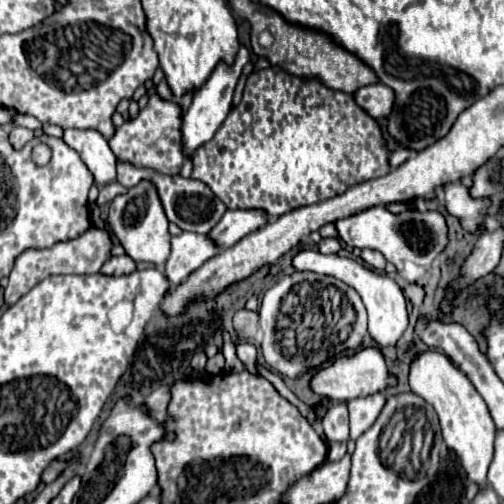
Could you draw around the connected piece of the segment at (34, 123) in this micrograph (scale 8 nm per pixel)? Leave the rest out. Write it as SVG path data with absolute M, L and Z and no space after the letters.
M17 115L11 125L21 125L21 127L27 127L27 129L31 129L31 131L41 129L41 123L39 123L35 117L31 117L31 115Z

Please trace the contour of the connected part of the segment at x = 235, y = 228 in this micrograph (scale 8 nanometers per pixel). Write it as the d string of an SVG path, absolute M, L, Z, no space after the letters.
M249 209L249 211L227 211L221 221L207 233L207 237L219 247L227 249L241 241L245 235L251 231L259 229L261 225L267 223L267 215L259 209Z

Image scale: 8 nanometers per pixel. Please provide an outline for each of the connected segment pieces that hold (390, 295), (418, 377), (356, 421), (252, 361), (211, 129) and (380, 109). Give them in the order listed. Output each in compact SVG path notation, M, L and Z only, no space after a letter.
M301 251L293 257L293 265L297 271L315 271L321 275L331 275L341 279L343 283L351 285L363 299L363 305L369 313L369 335L373 337L375 345L379 349L383 347L395 347L395 343L399 341L399 337L403 335L403 331L407 329L407 309L405 309L405 297L401 293L401 289L397 287L397 283L393 279L389 279L387 275L381 275L377 271L371 271L363 265L359 265L353 259L347 257L339 257L339 255L323 255L317 251Z
M427 351L423 355L417 355L415 361L411 363L409 385L413 393L417 393L419 397L433 405L441 423L443 441L447 449L455 453L455 459L461 463L467 479L473 481L479 489L485 489L487 469L489 463L493 461L493 439L497 429L483 397L477 393L473 383L467 379L465 373L453 367L445 355L437 351Z
M373 393L369 397L357 397L347 403L349 407L349 419L351 419L351 439L357 439L373 421L379 417L383 405L385 405L383 393Z
M237 343L237 357L245 363L245 369L253 375L261 375L257 371L257 351L249 343Z
M241 47L237 57L235 57L235 63L231 67L225 65L225 63L219 63L217 69L213 71L213 75L209 77L209 81L195 93L193 103L191 103L187 115L183 117L183 123L181 123L181 151L183 151L185 159L191 159L201 145L211 141L213 135L217 133L217 129L221 127L221 123L225 121L225 117L229 115L235 85L239 81L239 75L241 75L243 67L249 63L250 59L250 52L247 51L246 47Z
M373 83L359 87L353 93L357 105L369 113L373 119L385 119L393 107L393 91L383 83Z

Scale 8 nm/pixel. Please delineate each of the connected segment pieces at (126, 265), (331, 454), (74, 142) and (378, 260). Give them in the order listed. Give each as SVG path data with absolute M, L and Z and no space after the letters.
M121 255L121 257L111 257L109 261L105 261L105 265L101 267L103 275L127 275L135 271L135 263L131 257Z
M329 443L325 461L339 461L345 453L347 453L347 445L345 443Z
M65 129L63 141L81 155L97 185L107 185L115 181L115 155L109 149L107 139L99 131Z
M363 249L361 259L363 259L369 267L373 267L373 269L377 269L377 271L383 271L383 269L385 269L385 265L387 265L385 257L383 257L381 253L373 251L373 249Z

